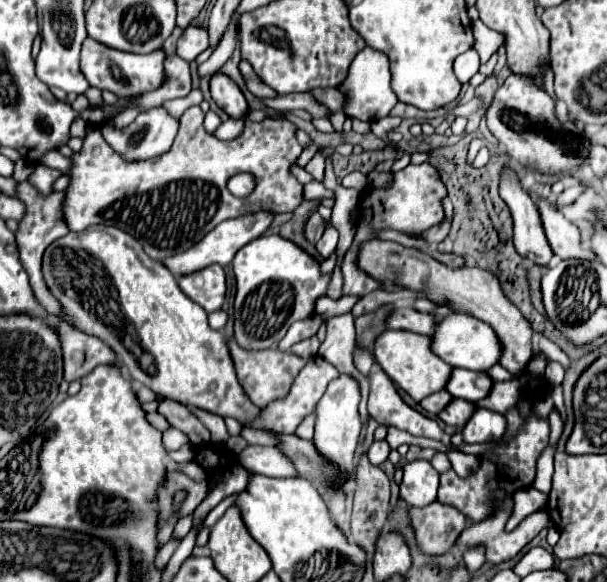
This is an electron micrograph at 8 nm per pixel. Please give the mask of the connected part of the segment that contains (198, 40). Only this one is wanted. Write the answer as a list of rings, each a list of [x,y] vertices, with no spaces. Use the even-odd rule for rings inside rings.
[[[187,27],[183,35],[177,41],[177,55],[185,61],[195,61],[199,53],[203,53],[209,47],[207,31],[201,27]]]

